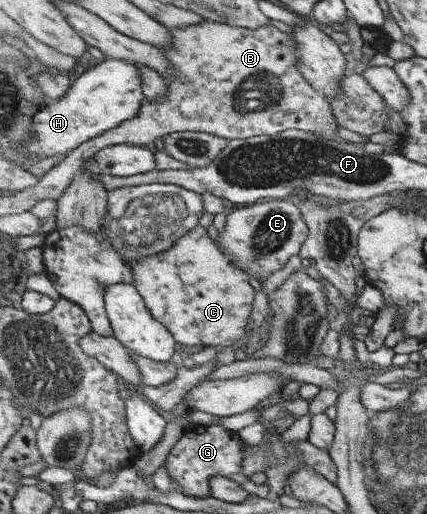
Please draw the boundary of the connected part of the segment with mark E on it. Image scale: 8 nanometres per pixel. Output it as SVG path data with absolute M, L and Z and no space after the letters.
M271 199L230 212L226 217L224 231L218 234L215 243L231 264L242 268L251 278L262 276L266 279L273 272L281 270L291 256L300 254L309 235L309 225L297 205Z

